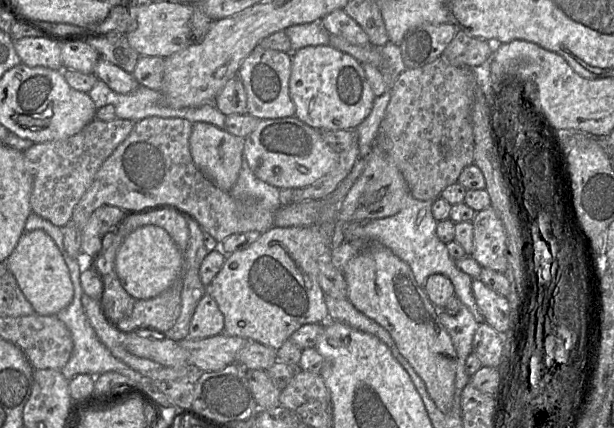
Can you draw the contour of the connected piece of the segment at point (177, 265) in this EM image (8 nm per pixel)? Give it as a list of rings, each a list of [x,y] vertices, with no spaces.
[[[145,225],[130,233],[121,243],[115,256],[115,271],[131,297],[147,300],[166,291],[182,276],[184,254],[163,228]]]

